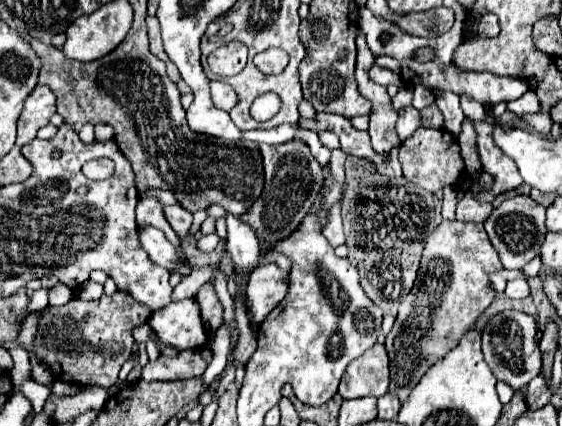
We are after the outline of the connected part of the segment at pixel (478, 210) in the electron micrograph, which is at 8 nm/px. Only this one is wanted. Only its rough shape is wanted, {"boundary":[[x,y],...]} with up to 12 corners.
{"boundary":[[479,184],[457,203],[459,221],[483,223],[491,215],[491,203],[479,205],[473,199]]}

